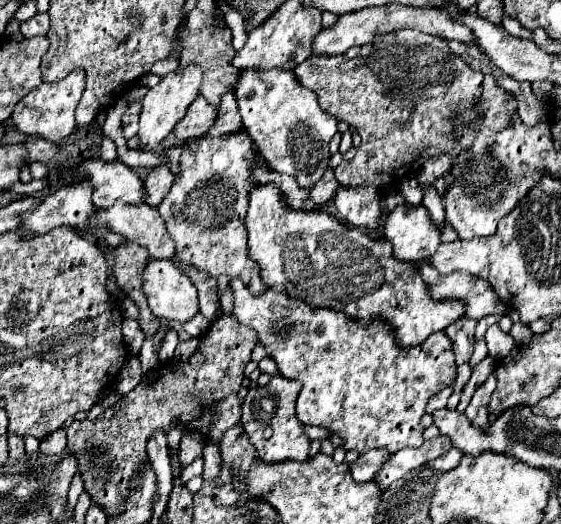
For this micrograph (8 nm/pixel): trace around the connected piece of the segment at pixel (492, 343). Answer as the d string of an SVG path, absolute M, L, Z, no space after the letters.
M491 325L485 333L485 343L489 349L489 357L493 359L501 359L505 355L509 355L509 351L515 347L515 341L509 333L503 333L499 329L499 325Z

